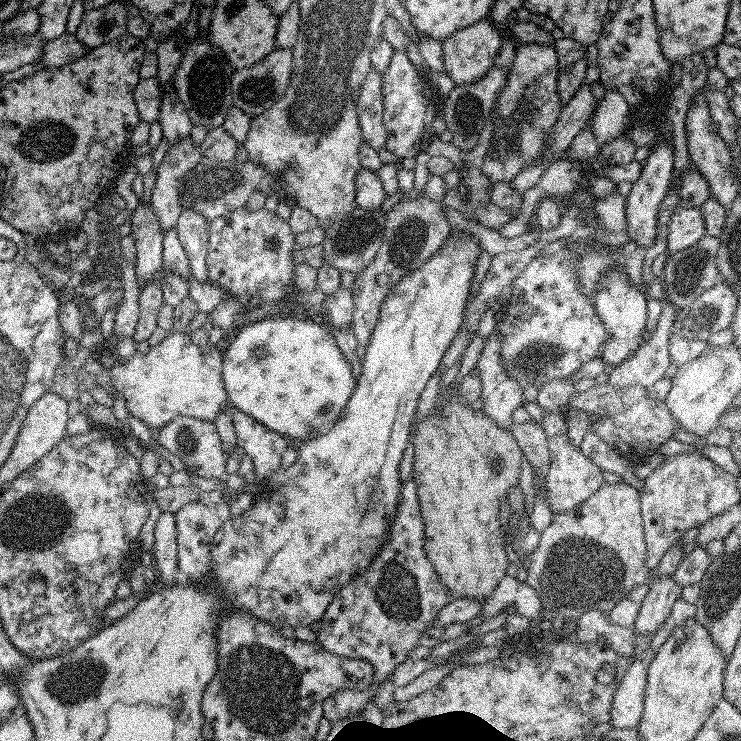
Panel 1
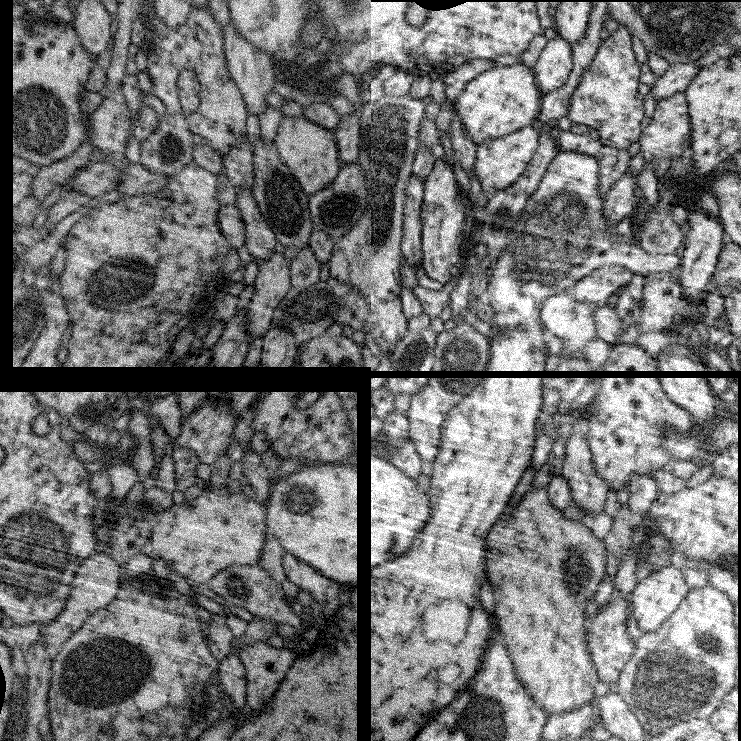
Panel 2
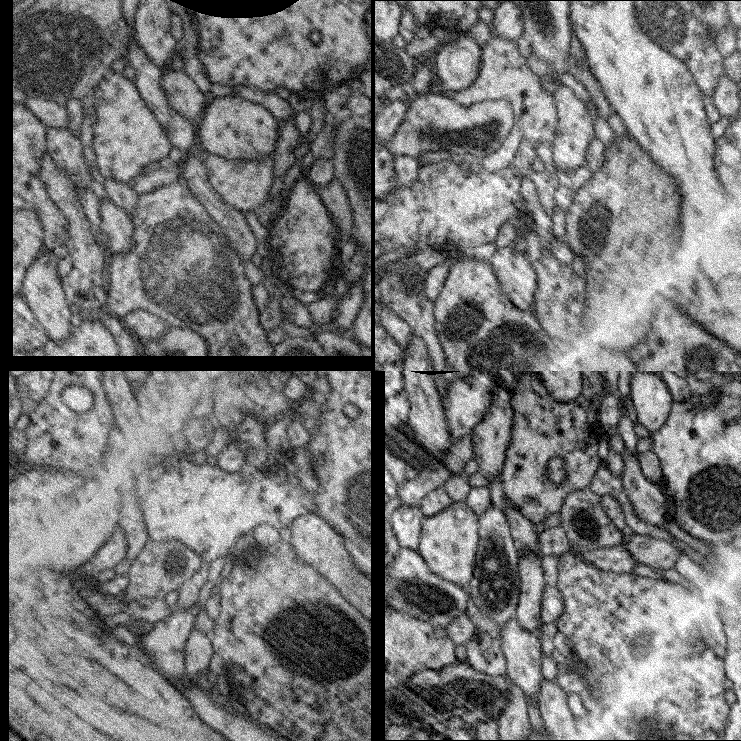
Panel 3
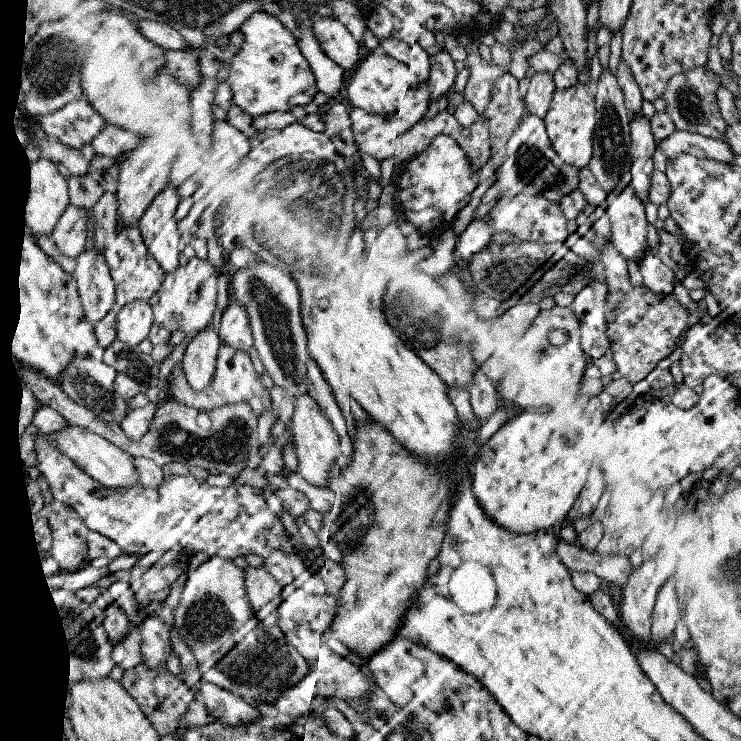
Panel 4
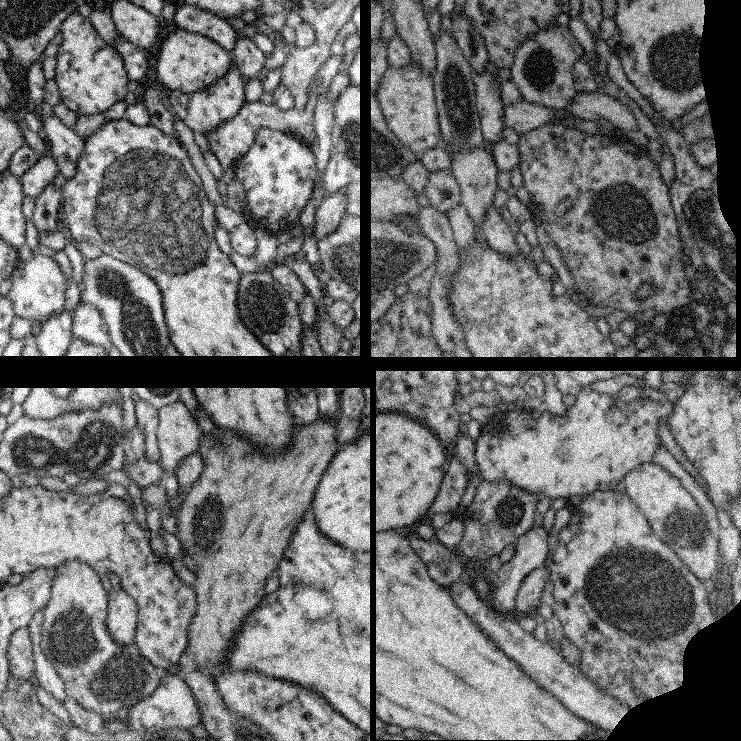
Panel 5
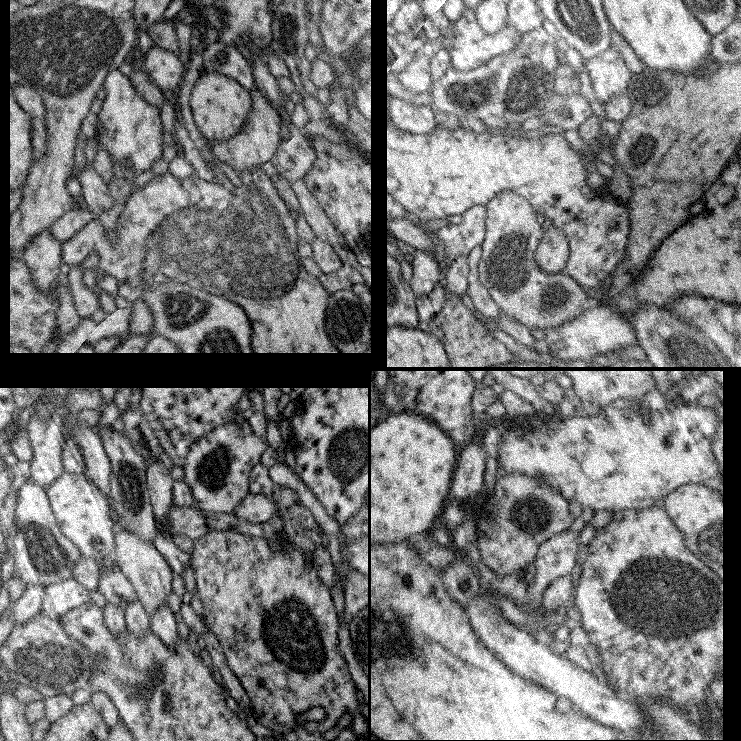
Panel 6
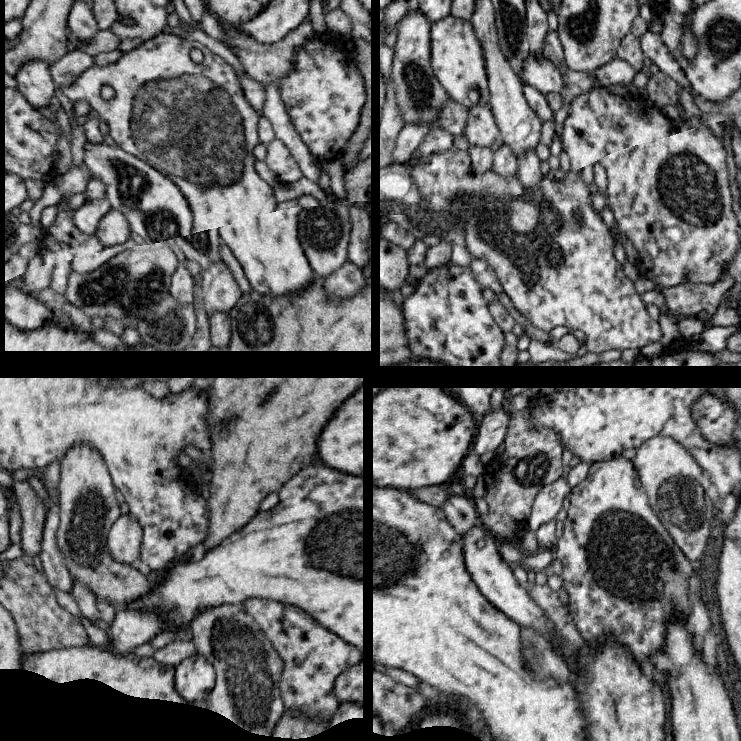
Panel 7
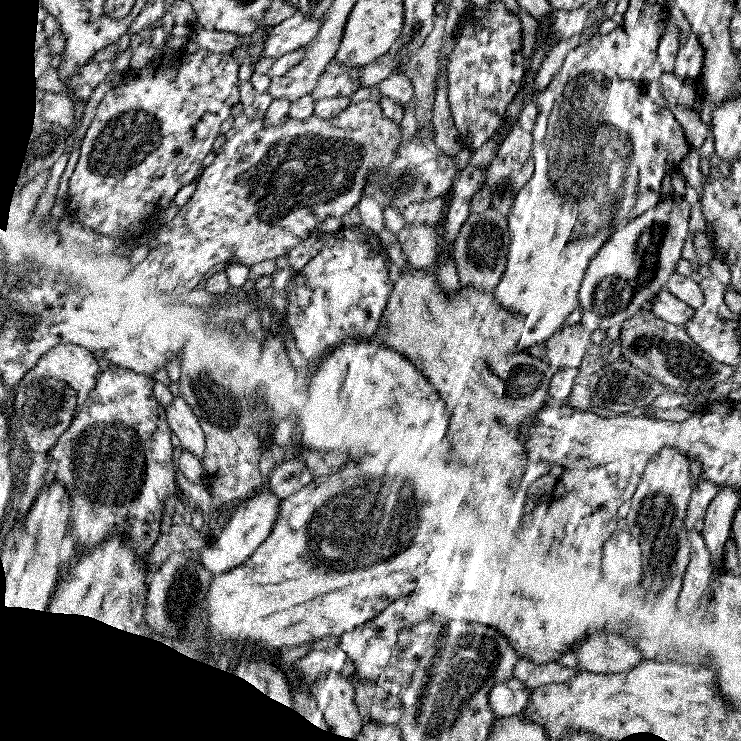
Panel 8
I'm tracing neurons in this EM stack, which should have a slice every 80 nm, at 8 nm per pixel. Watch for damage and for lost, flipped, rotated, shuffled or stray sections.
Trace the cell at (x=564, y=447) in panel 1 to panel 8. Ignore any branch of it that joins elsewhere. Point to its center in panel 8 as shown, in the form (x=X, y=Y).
(x=622, y=560)

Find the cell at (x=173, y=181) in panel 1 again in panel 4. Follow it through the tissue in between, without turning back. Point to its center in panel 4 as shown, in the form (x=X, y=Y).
(x=626, y=210)

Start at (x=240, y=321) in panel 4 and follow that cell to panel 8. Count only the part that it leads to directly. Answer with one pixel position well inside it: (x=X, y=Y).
(x=666, y=306)

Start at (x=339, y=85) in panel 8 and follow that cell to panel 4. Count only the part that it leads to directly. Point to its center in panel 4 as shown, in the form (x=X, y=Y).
(x=593, y=223)

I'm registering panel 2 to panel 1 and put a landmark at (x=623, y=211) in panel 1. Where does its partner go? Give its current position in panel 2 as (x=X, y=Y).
(x=676, y=300)

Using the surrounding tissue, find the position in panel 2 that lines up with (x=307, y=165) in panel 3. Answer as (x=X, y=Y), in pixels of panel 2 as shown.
(x=435, y=143)

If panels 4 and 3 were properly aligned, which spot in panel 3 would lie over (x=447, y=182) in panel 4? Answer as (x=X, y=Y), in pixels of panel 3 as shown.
(x=323, y=237)

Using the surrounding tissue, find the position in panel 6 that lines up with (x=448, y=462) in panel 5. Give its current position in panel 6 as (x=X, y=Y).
(x=460, y=456)

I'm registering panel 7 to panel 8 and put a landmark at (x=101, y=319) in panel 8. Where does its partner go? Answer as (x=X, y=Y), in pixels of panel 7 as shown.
(x=643, y=405)

